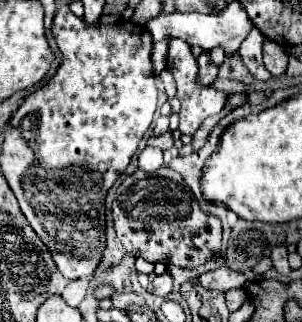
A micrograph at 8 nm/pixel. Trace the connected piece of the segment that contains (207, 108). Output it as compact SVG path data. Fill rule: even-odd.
M172 38L166 60L168 60L168 66L166 68L174 74L174 80L176 80L176 86L178 86L176 98L182 102L182 108L180 108L180 128L178 130L182 134L190 134L192 136L198 130L198 126L208 116L214 116L214 114L218 114L224 108L224 104L228 100L228 94L216 90L214 86L200 86L198 84L198 60L192 54L188 42L184 42L180 38Z

